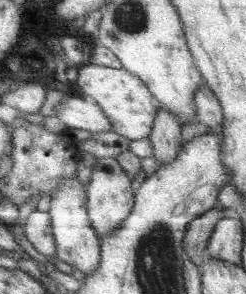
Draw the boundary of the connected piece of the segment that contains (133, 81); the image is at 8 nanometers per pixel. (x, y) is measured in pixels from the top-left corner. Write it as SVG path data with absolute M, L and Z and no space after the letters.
M91 62L80 68L77 91L99 103L113 121L114 130L131 140L150 138L162 108L152 88L136 74L123 68L111 68Z

